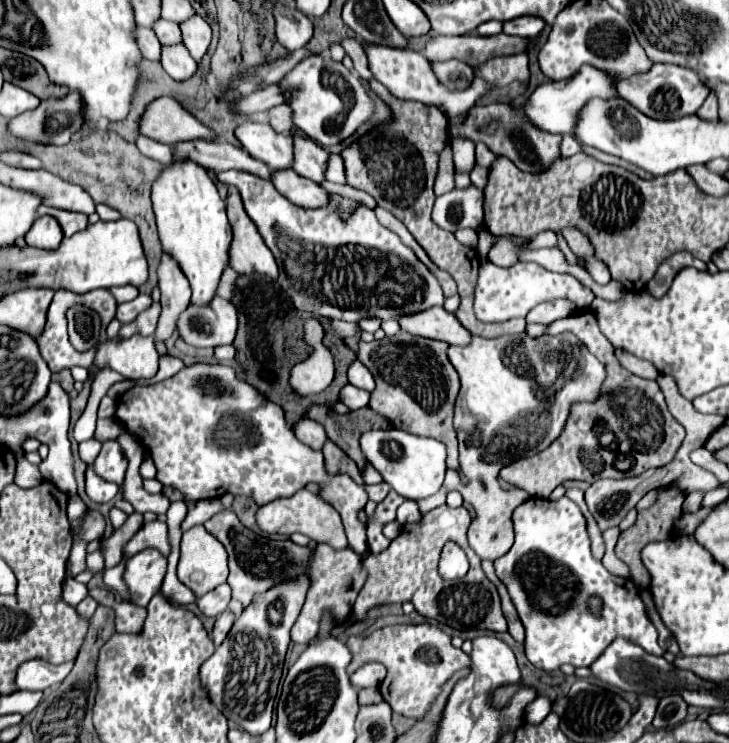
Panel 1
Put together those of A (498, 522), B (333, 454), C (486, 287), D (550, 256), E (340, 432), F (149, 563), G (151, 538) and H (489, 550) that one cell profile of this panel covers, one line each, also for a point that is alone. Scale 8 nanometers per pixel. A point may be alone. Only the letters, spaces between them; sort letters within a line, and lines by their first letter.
A H
B
C
D
E
F
G

